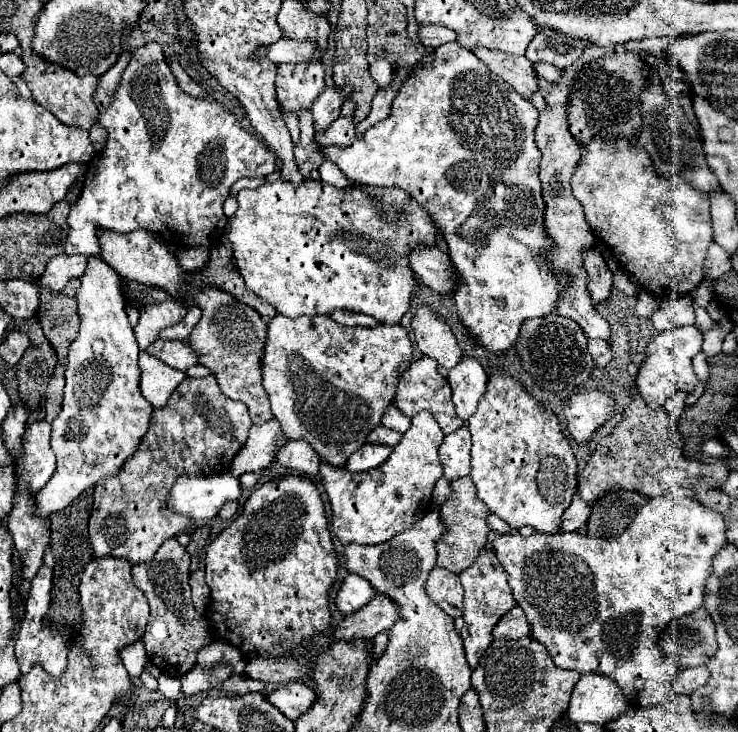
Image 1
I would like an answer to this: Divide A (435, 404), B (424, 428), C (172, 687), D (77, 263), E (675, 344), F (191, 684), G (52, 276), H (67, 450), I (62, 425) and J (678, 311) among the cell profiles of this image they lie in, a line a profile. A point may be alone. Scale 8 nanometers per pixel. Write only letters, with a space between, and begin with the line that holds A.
A
B
C
D G
E
F
H I
J

